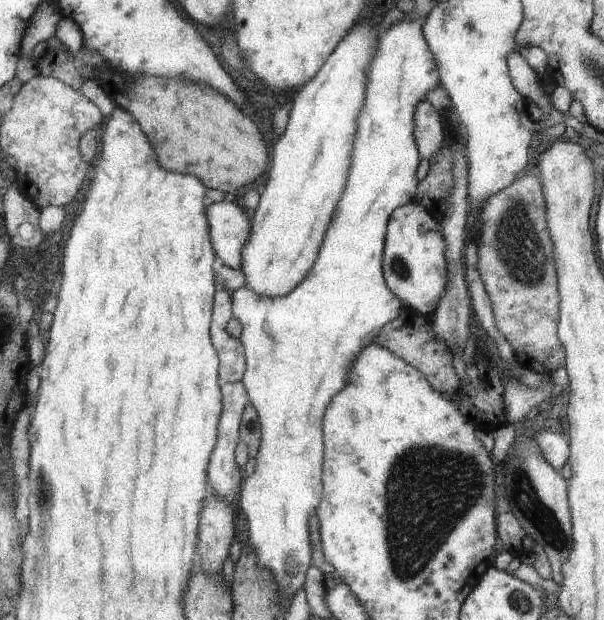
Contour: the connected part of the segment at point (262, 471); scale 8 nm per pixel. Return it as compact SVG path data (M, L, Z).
M425 18L416 20L414 22L403 22L396 24L383 35L377 36L378 52L374 58L374 64L370 66L370 80L366 85L365 103L358 117L358 132L356 135L356 142L354 142L354 150L352 150L351 165L349 175L346 181L346 188L343 195L340 197L336 208L334 209L333 218L327 228L322 246L318 251L318 256L314 266L306 275L306 278L285 297L277 299L268 299L267 297L258 297L247 288L240 287L237 291L230 293L232 316L241 325L240 340L242 341L245 357L246 368L242 378L244 388L249 396L249 404L252 405L258 413L258 418L261 424L261 443L258 454L255 456L256 469L254 474L250 477L244 476L241 482L241 491L237 500L239 510L246 514L248 519L248 534L249 540L247 544L252 548L257 556L256 560L261 567L267 568L274 577L274 580L279 586L279 595L283 603L290 601L295 597L295 592L302 587L305 581L305 572L311 566L311 542L310 534L308 534L308 514L310 510L314 510L318 506L320 500L320 492L322 492L322 484L320 484L320 474L322 474L322 448L324 448L324 440L322 440L322 416L326 410L327 404L346 386L347 374L349 366L353 358L364 348L368 343L373 342L374 335L380 332L386 324L390 321L396 320L400 316L400 309L403 302L388 288L382 274L382 261L385 234L387 231L387 224L390 215L396 208L404 206L405 204L414 203L415 192L419 180L417 179L417 168L420 164L420 157L418 154L418 147L415 143L413 130L415 124L413 116L415 108L418 103L426 100L433 88L438 86L439 72L434 62L431 50L428 48L427 42L424 40L421 26Z

